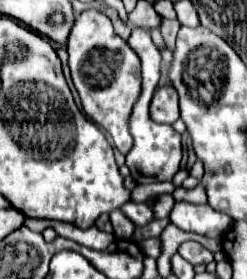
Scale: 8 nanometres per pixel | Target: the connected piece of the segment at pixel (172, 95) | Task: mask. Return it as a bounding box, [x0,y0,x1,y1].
[151,85,179,123]

